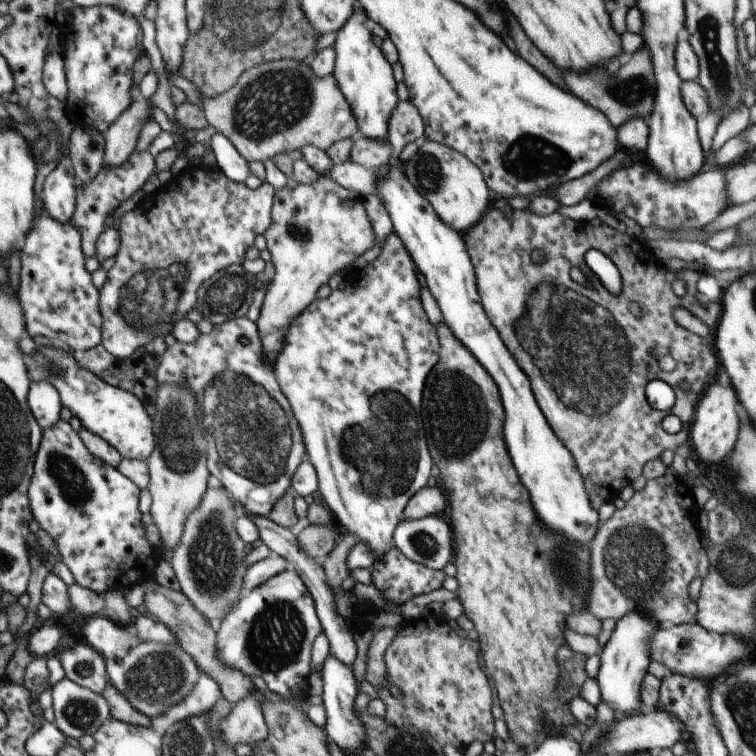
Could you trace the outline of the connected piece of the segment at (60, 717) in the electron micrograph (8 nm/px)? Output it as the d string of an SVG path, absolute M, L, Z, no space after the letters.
M64 678L52 690L55 726L65 735L75 739L85 734L94 735L111 717L106 700L101 694L79 686Z

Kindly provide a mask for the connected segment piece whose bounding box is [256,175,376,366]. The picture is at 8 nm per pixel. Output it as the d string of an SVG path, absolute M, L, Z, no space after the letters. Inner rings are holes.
M322 175L318 178L317 182L314 182L310 185L302 185L298 183L296 188L282 188L281 190L276 190L275 196L273 199L273 208L271 211L271 224L270 227L264 232L264 237L266 238L266 243L268 245L268 251L272 255L272 264L276 269L276 274L274 274L274 279L272 282L264 289L266 293L266 298L262 306L262 311L260 312L260 318L257 321L257 328L259 331L260 341L262 344L262 351L267 356L269 364L273 366L277 355L281 352L282 346L285 343L285 333L289 328L289 325L293 322L295 317L298 317L314 300L316 296L316 291L320 288L321 285L328 283L329 278L336 274L340 273L343 269L348 270L350 265L362 254L371 249L376 242L376 235L374 233L372 224L368 218L367 211L364 208L363 198L358 193L353 191L348 191L346 188L339 186L338 182L333 179L327 178L325 175Z

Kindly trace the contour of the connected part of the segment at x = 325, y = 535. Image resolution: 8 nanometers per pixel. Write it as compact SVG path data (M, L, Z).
M310 525L306 526L295 538L298 547L308 558L322 565L334 549L341 533L338 527Z

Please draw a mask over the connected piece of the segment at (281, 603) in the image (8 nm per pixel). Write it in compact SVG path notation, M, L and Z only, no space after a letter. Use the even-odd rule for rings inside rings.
M289 567L239 598L216 629L215 654L246 677L262 677L270 691L303 698L309 692L311 649L322 632L310 592Z

